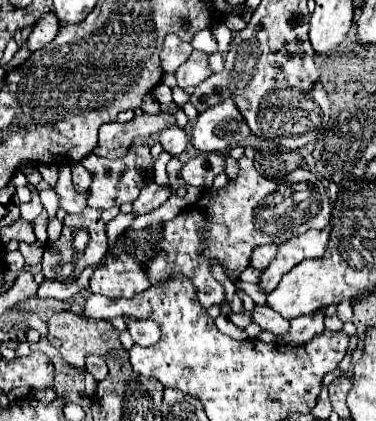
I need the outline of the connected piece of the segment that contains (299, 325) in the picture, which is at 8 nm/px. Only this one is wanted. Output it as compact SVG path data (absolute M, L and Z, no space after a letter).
M317 311L313 315L301 315L297 319L291 319L289 333L285 333L285 337L277 337L277 343L283 341L285 345L291 345L291 347L307 343L315 335L323 333L323 329L325 329L323 319L325 319L325 313L321 313L321 311Z

